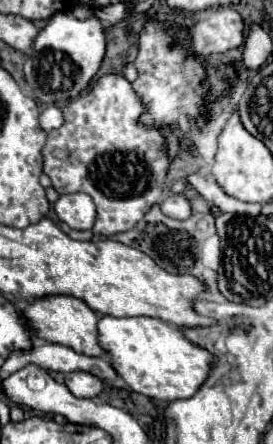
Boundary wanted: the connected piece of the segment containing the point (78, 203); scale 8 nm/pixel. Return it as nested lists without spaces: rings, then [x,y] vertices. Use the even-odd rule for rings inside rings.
[[[63,194],[53,204],[57,216],[61,222],[65,222],[69,228],[75,230],[91,230],[95,224],[95,204],[93,200],[83,194]]]

